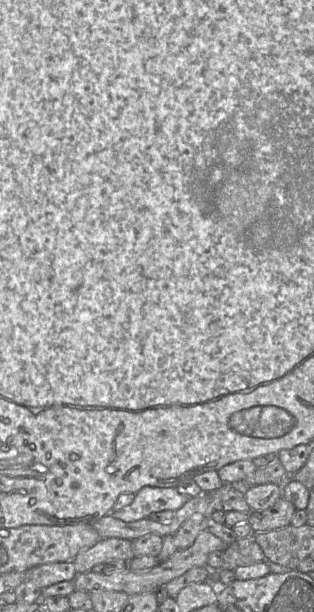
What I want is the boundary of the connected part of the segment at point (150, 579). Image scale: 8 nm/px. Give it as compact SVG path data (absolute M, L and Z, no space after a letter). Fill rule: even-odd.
M207 529L199 533L195 542L188 548L177 550L169 559L159 563L149 572L133 572L130 569L123 572L116 572L111 575L103 575L89 571L77 574L73 580L76 590L90 593L93 590L109 590L124 592L129 596L141 594L144 592L157 592L171 580L183 575L193 567L205 567L209 555L214 551L223 551L226 548L223 540L215 536Z

